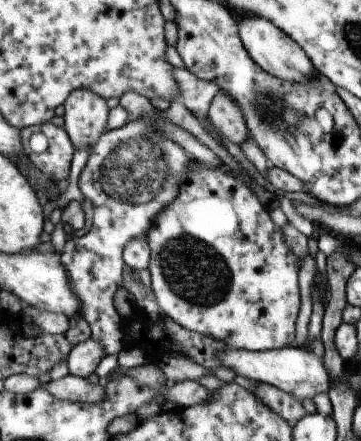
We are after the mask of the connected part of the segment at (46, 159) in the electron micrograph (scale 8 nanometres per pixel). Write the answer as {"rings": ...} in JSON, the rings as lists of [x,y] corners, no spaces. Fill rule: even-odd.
{"rings":[[[54,122],[27,127],[21,131],[24,140],[24,151],[38,169],[51,175],[56,181],[66,182],[70,177],[70,163],[74,157],[75,144],[68,135],[67,129]],[[40,132],[45,135],[49,146],[43,153],[34,153],[30,149],[30,137]]]}

